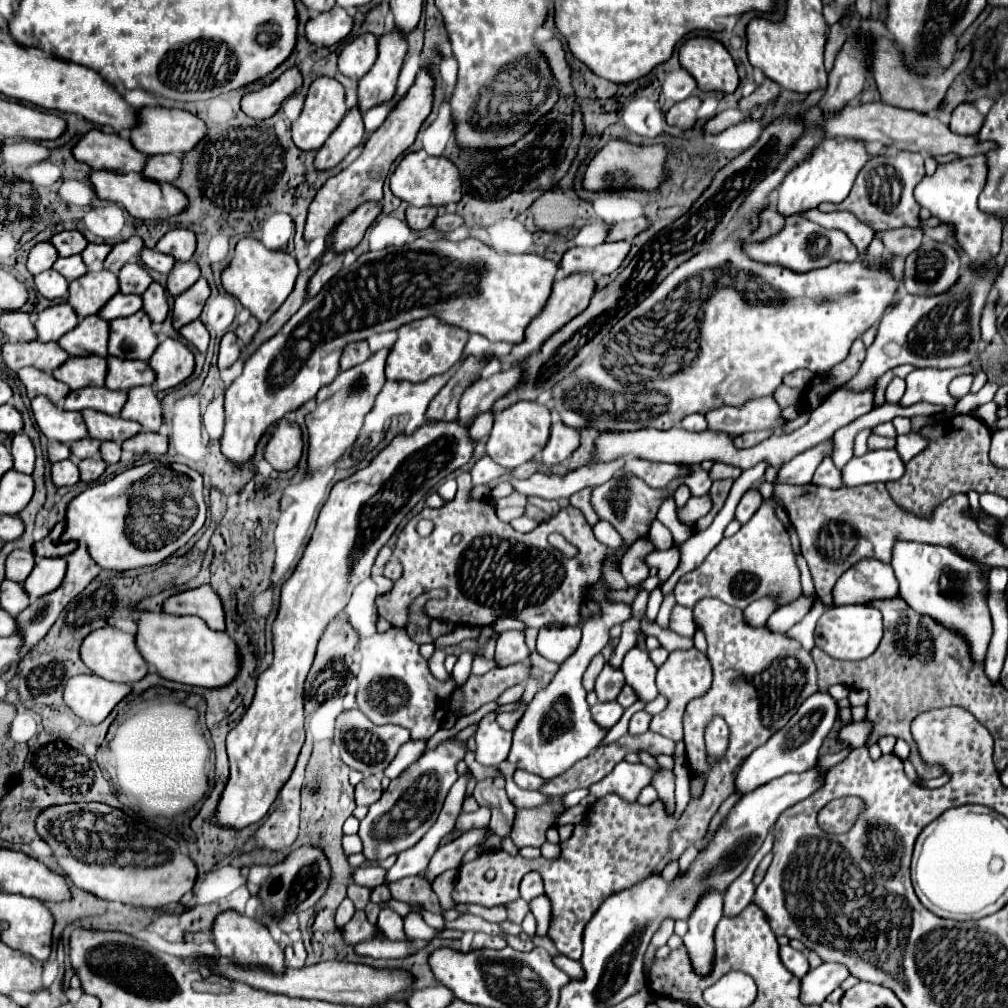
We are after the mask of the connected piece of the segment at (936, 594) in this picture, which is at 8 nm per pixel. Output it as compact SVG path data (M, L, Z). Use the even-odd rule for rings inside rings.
M904 539L896 541L890 563L900 583L900 595L904 597L904 601L908 601L908 605L912 605L912 609L916 609L918 613L936 617L936 621L940 621L942 625L964 633L964 637L968 637L968 643L972 645L972 657L984 663L984 653L992 637L992 619L986 605L986 585L982 581L980 569L972 567L970 561L964 561L948 547ZM942 577L944 591L940 587Z

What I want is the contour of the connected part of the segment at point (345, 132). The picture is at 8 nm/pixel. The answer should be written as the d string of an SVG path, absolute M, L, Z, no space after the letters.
M356 105L344 115L340 125L330 133L326 145L318 149L316 167L318 169L336 167L350 153L352 147L362 143L362 137L364 137L364 121L362 121L362 113Z

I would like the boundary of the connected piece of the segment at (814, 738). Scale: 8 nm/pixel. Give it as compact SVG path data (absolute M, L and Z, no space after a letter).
M818 691L812 697L808 697L800 705L796 715L788 721L788 725L784 729L780 729L780 733L770 737L768 743L758 747L742 763L738 777L736 777L736 791L750 793L752 789L756 789L756 787L760 787L760 785L784 775L784 773L802 773L804 769L810 769L816 763L818 749L822 747L822 741L826 739L826 735L834 727L836 719L838 719L838 701L830 693Z

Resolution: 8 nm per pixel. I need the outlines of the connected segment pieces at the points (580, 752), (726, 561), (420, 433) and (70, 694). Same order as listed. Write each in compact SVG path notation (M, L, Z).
M598 581L594 587L592 601L600 605L602 611L588 619L588 623L582 627L582 641L576 653L560 665L552 683L534 695L522 719L516 723L516 729L512 733L512 749L506 761L516 765L518 769L526 769L544 779L558 777L564 771L568 771L576 761L584 759L592 749L596 749L606 735L606 729L600 729L590 717L590 707L586 703L586 693L582 687L582 675L592 657L600 653L602 647L608 643L610 627L622 623L632 613L630 607L624 603L608 603L604 599L606 591L608 587L602 581Z
M764 501L736 535L722 539L700 567L686 573L674 589L676 603L694 609L700 599L716 597L728 605L734 605L736 609L746 609L752 601L770 597L776 601L776 609L780 609L802 597L800 571L794 561L790 537L786 529L780 527L780 521L776 521L772 509L774 505Z
M428 419L420 425L412 435L398 433L372 461L366 469L358 469L354 475L338 481L324 507L320 509L314 533L308 541L308 547L292 573L292 577L282 585L280 591L280 607L278 617L274 621L274 663L258 677L256 695L240 725L236 725L228 737L228 759L230 759L230 777L218 799L216 813L212 815L212 823L222 829L242 831L244 827L258 823L274 803L278 791L288 781L300 747L304 743L304 679L314 661L316 643L324 631L324 627L342 611L352 595L352 589L370 577L370 569L374 565L376 553L382 545L392 537L400 521L406 513L424 499L434 487L438 487L450 473L466 465L474 455L476 441L470 437L468 425L462 425L458 419L454 421L436 421Z
M76 675L66 683L64 703L84 723L98 725L128 693L130 687L124 683L112 683L98 675Z

